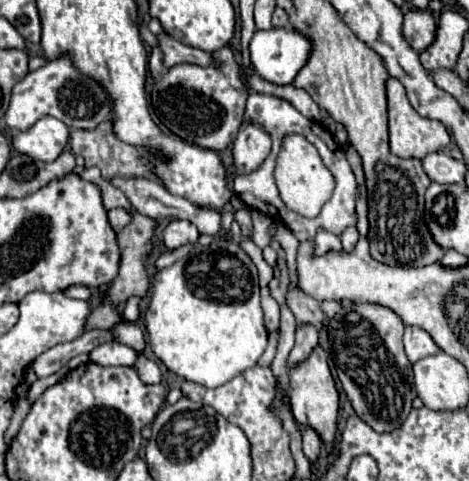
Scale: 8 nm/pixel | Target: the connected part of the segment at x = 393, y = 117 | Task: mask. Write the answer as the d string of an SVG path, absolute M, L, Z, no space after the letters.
M388 78L386 88L388 88L388 118L390 118L390 122L388 122L388 126L390 126L390 150L396 156L422 160L426 154L440 152L442 148L446 148L450 144L450 134L448 134L446 126L442 122L438 122L438 120L422 118L412 108L412 104L408 102L404 86L398 80Z

